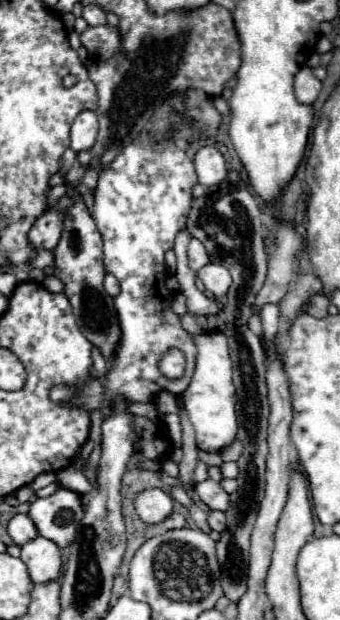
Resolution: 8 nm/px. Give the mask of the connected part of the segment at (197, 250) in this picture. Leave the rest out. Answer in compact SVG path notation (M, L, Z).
M192 239L192 241L190 241L188 259L190 259L190 267L192 267L194 271L198 271L200 267L204 267L206 261L210 261L210 259L206 259L206 249L204 249L204 245L202 245L198 239Z

